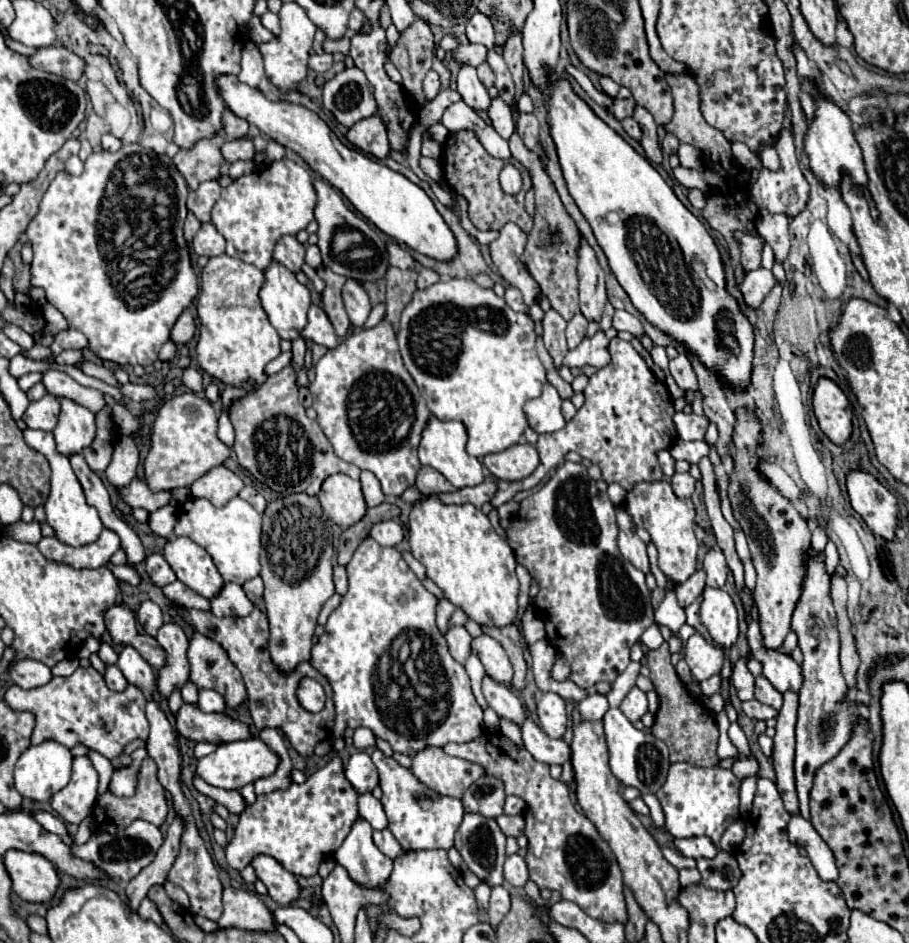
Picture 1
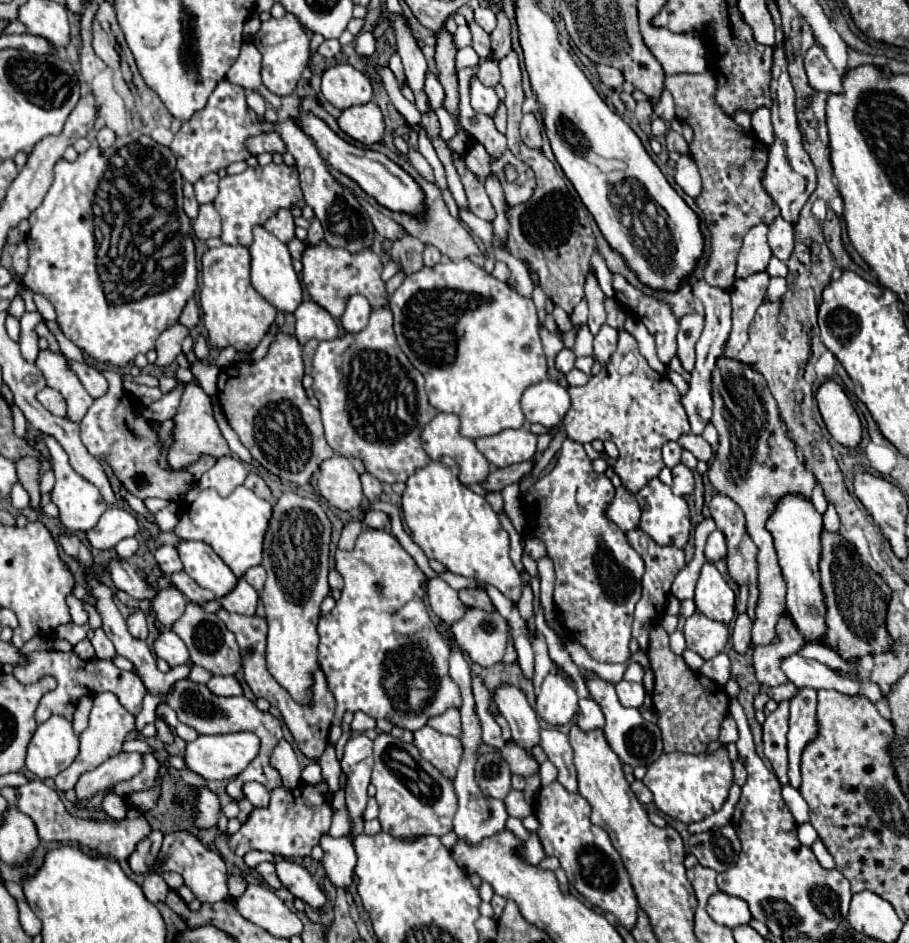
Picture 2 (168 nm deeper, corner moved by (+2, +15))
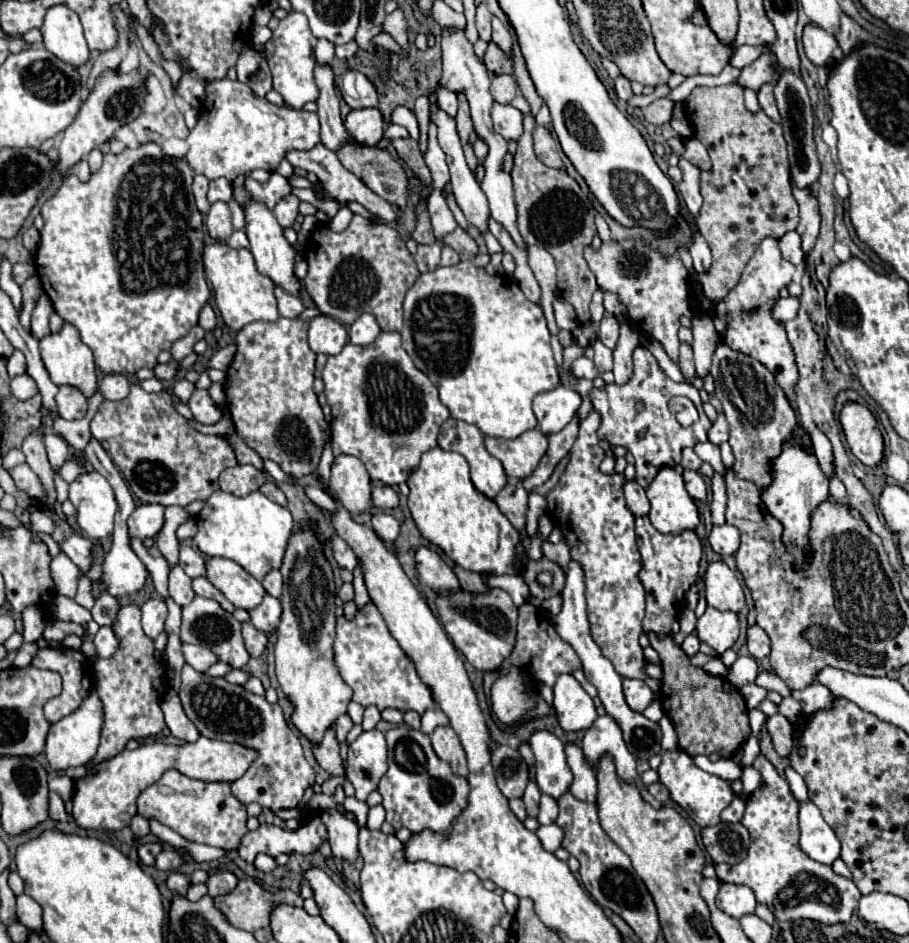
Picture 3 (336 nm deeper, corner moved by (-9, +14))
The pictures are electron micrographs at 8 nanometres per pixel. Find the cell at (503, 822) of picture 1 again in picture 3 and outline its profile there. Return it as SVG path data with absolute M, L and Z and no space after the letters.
M529 781L527 789L523 793L523 803L525 803L525 809L527 809L529 817L537 817L537 813L539 813L539 797L541 797L541 791L539 791L537 783Z

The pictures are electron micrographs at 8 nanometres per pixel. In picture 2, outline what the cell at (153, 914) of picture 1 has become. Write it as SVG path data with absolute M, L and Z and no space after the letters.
M152 872L152 874L144 880L142 890L144 890L144 896L146 896L150 902L164 902L170 886L164 882L164 878L162 878L160 874Z

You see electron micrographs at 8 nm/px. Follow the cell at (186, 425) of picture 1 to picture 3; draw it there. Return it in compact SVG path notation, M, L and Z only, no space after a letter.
M199 389L193 391L187 405L193 413L193 419L203 425L215 425L221 419L221 411L219 411L217 403L209 397L207 391L199 391Z

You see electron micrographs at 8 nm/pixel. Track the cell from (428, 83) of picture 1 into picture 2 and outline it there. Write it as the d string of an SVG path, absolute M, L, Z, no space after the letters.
M428 72L428 76L426 76L426 86L424 86L424 90L426 90L426 94L428 94L428 100L430 100L432 110L438 110L438 108L442 106L442 102L444 102L444 88L442 88L442 84L438 82L438 78L436 78L434 74L430 74L430 72Z

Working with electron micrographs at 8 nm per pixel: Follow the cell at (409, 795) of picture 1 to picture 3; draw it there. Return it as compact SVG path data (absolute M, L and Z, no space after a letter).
M403 723L389 729L385 737L389 747L389 769L379 781L379 793L383 795L387 823L391 823L395 831L407 827L411 833L429 829L439 835L449 835L453 821L467 809L467 779L457 777L445 761L437 759L425 733L415 731Z

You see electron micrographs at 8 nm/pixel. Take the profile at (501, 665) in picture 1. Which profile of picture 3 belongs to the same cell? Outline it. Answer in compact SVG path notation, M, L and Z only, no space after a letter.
M491 589L487 595L473 595L467 591L453 593L449 597L435 597L439 621L443 623L449 639L467 657L467 661L479 671L497 669L513 651L517 635L517 607L509 593L503 589Z

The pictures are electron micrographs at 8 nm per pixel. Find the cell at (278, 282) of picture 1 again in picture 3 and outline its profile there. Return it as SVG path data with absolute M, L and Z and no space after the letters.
M243 187L235 189L235 199L241 203L243 211L245 211L245 233L249 237L249 251L255 257L257 263L257 271L263 277L269 277L275 285L279 285L283 291L287 291L289 295L301 297L301 281L295 275L295 249L289 245L289 241L283 235L281 225L277 223L275 215L265 207L259 205L255 201L249 201L247 191Z

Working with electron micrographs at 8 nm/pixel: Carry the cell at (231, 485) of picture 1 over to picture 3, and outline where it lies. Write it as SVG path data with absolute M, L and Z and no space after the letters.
M235 465L233 469L225 469L219 477L219 487L227 493L245 497L257 491L265 483L265 473L255 469L253 465Z

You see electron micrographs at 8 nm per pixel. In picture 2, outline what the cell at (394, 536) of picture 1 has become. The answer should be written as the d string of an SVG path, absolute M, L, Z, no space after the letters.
M368 512L368 514L364 516L364 524L366 524L368 528L380 530L380 528L386 528L386 526L390 524L390 520L388 520L388 516L386 516L384 512Z

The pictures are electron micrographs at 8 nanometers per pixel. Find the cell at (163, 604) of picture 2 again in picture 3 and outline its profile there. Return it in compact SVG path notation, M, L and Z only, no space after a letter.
M175 565L169 573L169 595L179 607L187 607L195 597L191 589L191 577L185 575L181 565Z

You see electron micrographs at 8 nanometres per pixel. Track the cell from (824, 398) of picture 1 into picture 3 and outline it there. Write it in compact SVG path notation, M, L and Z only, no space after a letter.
M847 401L841 407L839 421L851 453L865 465L877 465L883 459L883 437L871 411L857 401Z

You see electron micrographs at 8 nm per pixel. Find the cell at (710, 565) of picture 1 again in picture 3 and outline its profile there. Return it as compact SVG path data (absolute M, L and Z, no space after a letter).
M733 525L713 527L713 531L709 535L709 543L711 543L713 551L719 553L721 557L733 555L739 549L739 531Z

